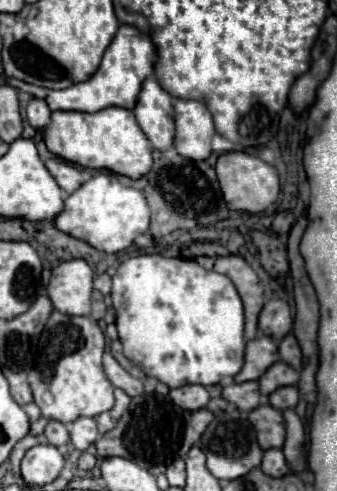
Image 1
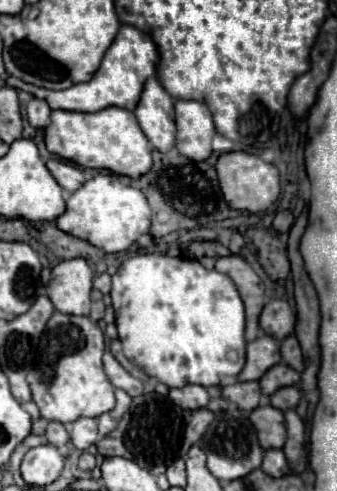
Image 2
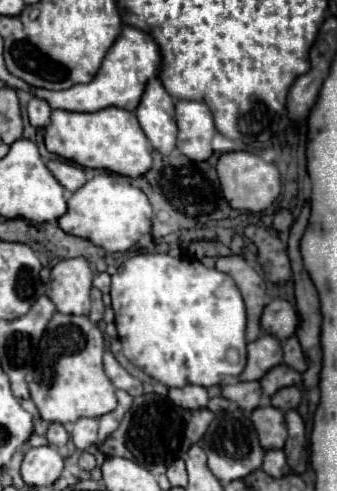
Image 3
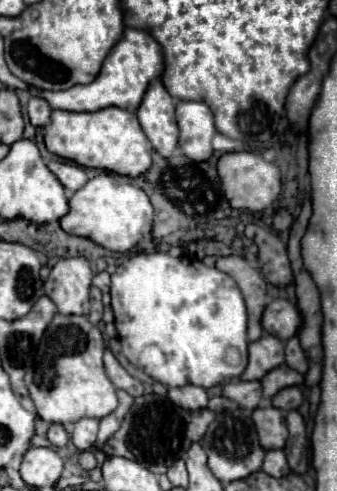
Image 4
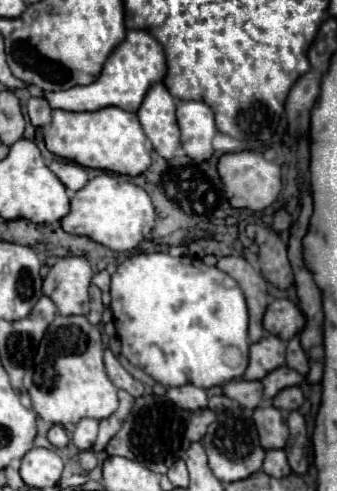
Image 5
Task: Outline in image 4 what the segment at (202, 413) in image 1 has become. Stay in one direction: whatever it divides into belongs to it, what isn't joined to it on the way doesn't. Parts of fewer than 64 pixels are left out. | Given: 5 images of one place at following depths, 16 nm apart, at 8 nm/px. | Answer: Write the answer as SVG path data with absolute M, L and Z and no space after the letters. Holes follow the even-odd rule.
M144 394L134 400L134 406L130 414L124 418L124 424L120 426L120 432L112 436L112 440L104 446L104 452L110 456L122 456L136 460L144 464L148 470L156 474L166 474L168 466L176 460L180 460L192 442L198 442L208 424L214 420L214 412L204 408L196 412L186 412L178 406L174 406L166 396L156 394ZM150 408L150 412L148 412ZM190 436L190 438L188 438Z

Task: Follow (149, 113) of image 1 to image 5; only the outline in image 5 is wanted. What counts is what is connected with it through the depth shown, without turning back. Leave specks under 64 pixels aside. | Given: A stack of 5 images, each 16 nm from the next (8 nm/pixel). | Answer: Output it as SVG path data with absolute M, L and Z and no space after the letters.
M154 84L148 90L138 120L154 150L164 160L170 160L180 148L180 128L176 124L176 102L164 84Z

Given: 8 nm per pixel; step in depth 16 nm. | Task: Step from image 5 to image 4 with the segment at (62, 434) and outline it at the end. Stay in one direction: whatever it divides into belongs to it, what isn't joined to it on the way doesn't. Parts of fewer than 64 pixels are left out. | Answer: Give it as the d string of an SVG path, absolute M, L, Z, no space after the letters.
M52 424L50 430L48 430L48 440L56 448L66 446L68 444L68 432L66 432L66 428L62 424Z

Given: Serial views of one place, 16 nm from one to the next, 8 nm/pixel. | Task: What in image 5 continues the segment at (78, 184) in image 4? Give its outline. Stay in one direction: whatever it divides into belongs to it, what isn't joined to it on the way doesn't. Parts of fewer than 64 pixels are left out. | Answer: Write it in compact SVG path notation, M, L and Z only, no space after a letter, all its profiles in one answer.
M54 160L50 164L50 170L60 178L60 182L70 190L70 192L78 192L80 188L84 188L84 184L88 184L88 174L80 164L74 162L64 162L64 160Z

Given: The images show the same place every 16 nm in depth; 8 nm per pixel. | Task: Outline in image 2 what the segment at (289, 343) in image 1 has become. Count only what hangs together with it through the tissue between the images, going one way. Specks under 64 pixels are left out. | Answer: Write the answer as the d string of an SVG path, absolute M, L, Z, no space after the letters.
M288 336L282 342L282 360L284 360L284 364L292 366L298 372L304 370L304 356L302 356L302 350L300 350L296 336Z

